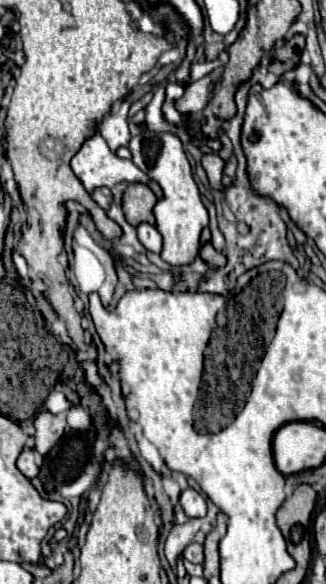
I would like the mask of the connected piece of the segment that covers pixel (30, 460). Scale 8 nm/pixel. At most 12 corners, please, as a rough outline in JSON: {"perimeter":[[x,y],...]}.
{"perimeter":[[30,448],[18,456],[18,468],[26,478],[34,478],[40,468]]}

